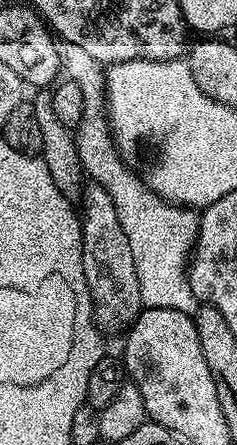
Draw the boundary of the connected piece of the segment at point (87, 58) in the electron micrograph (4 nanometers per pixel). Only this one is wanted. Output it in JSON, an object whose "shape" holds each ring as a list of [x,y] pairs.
{"shape":[[[85,52],[78,54],[79,64],[75,64],[75,72],[79,72],[85,110],[74,133],[75,144],[79,147],[84,173],[91,176],[94,183],[102,184],[125,230],[125,238],[129,238],[129,250],[133,250],[133,266],[137,266],[137,282],[141,286],[143,306],[194,314],[201,305],[193,294],[187,274],[189,257],[199,233],[200,213],[196,209],[184,208],[163,199],[120,158],[119,151],[115,148],[115,139],[111,137],[109,116],[105,111],[107,78],[104,65]]]}

